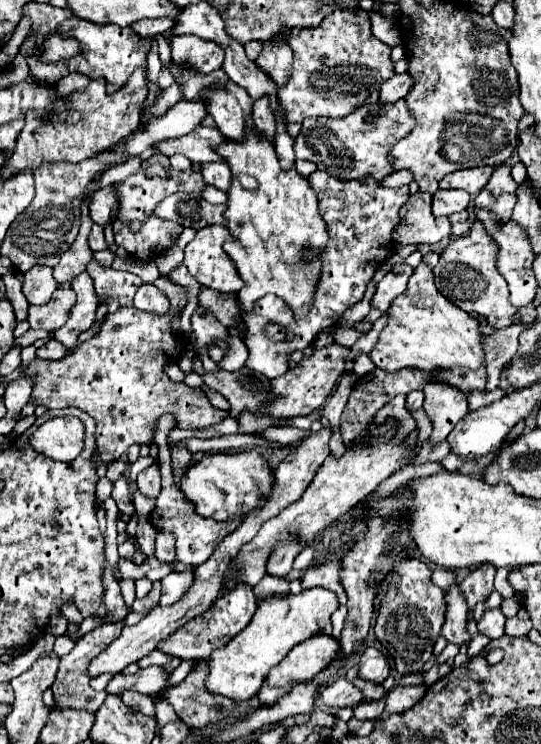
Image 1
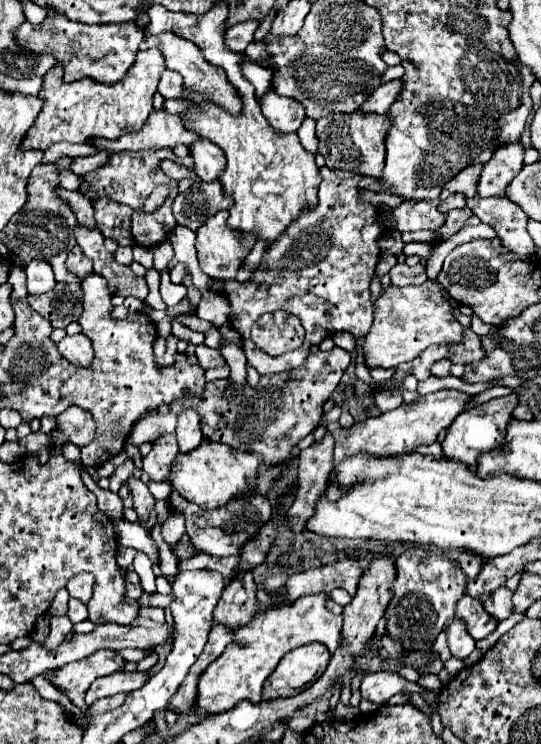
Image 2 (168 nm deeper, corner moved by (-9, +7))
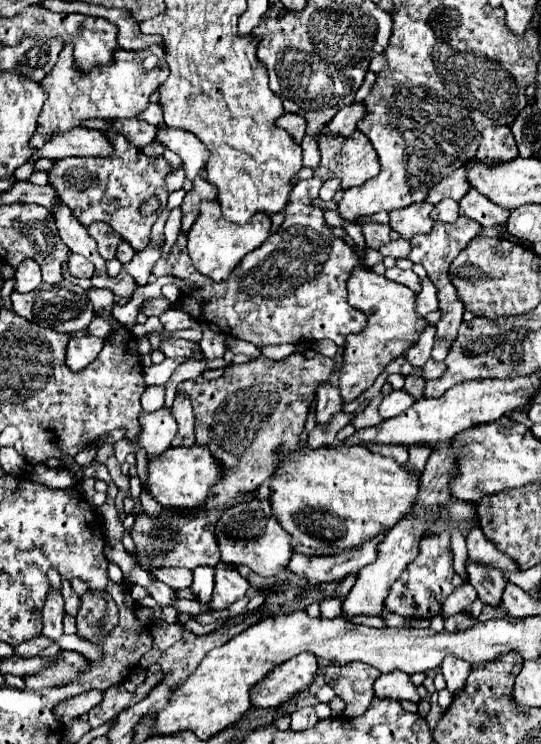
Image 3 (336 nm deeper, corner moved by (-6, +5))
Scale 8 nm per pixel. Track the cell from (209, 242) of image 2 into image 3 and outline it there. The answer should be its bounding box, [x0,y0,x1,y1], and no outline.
[187,202,271,282]

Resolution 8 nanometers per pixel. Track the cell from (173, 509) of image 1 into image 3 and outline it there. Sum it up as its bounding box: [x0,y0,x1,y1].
[215,500,293,576]

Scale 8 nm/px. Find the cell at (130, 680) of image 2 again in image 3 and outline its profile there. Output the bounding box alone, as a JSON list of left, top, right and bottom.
[55,690,103,722]

